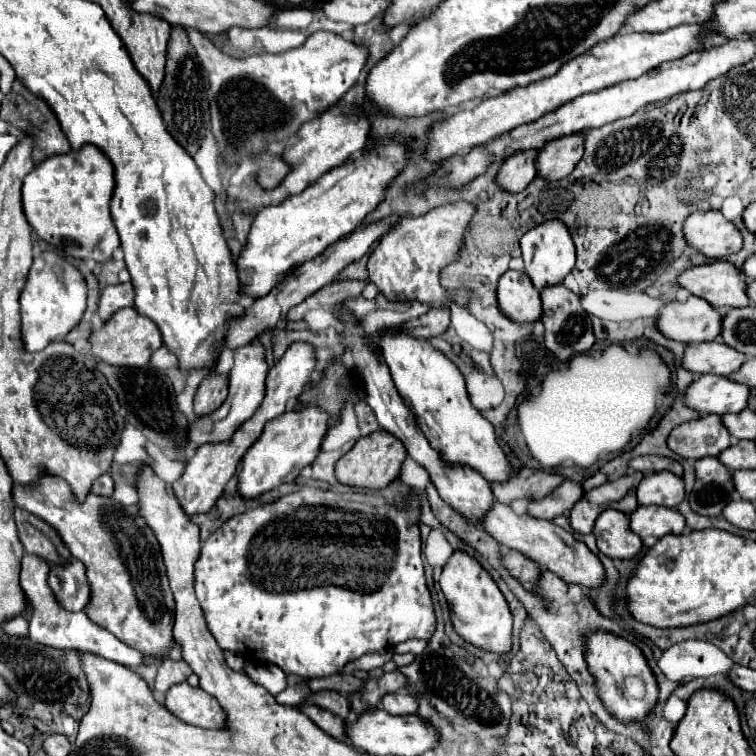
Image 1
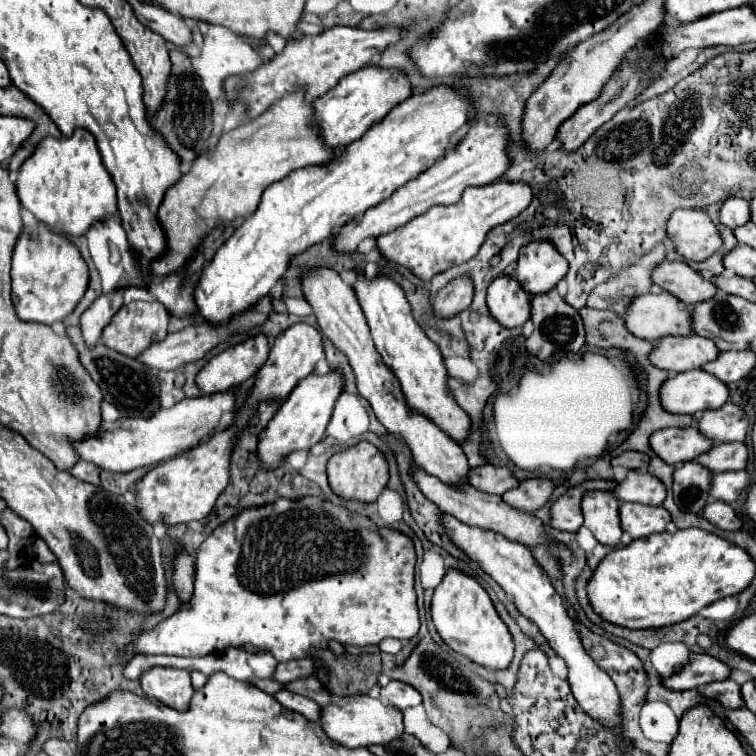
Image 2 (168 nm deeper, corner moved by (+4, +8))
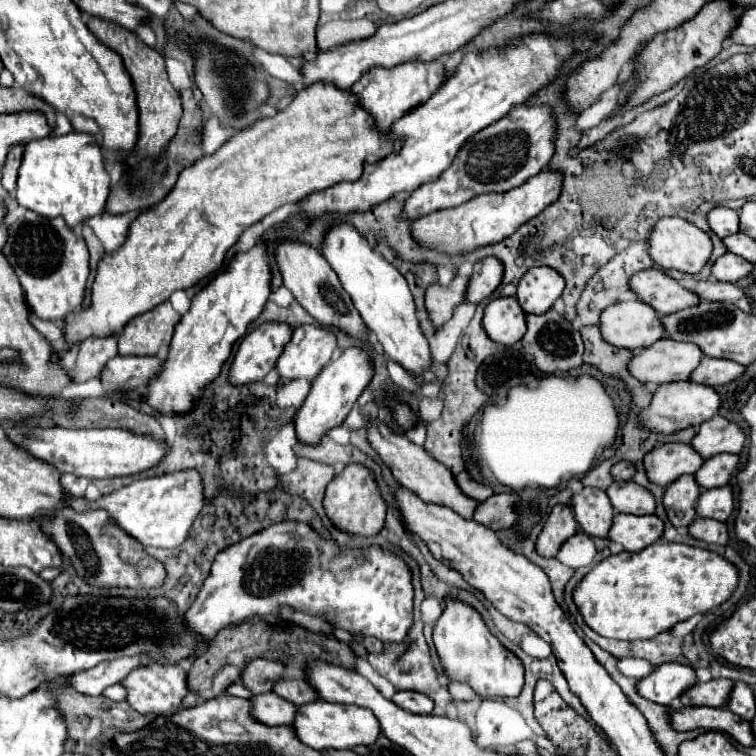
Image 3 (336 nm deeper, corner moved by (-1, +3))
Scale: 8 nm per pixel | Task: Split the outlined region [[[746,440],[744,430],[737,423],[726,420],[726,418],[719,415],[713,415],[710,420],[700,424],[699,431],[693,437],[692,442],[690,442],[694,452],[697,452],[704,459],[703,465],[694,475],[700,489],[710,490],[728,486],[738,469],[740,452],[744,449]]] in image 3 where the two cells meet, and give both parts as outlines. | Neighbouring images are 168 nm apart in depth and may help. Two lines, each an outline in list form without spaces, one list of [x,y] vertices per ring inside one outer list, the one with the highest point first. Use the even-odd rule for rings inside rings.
[[[713,415],[710,420],[700,424],[690,446],[702,459],[707,460],[721,453],[740,455],[746,440],[744,430],[737,423]]]
[[[721,453],[704,460],[694,478],[702,490],[728,486],[738,469],[740,455]]]

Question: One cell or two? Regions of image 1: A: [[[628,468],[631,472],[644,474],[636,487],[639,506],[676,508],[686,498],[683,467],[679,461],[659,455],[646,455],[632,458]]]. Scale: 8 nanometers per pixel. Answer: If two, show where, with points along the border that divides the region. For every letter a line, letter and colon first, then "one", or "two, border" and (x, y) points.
A: two, border (644, 474), (659, 470), (669, 470), (681, 476)

